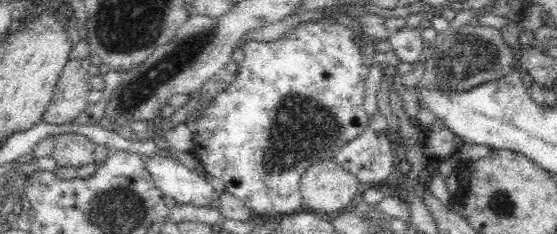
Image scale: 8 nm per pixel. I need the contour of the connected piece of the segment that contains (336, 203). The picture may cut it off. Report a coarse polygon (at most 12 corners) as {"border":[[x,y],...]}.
{"border":[[334,159],[312,164],[299,184],[303,210],[346,212],[361,188]]}

